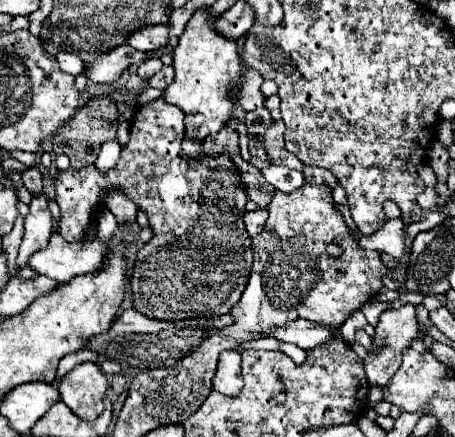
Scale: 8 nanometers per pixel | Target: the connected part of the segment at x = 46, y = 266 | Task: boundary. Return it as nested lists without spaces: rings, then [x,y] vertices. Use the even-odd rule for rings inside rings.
[[[104,211],[102,217],[98,219],[100,227],[98,227],[98,235],[96,235],[94,239],[82,241],[82,243],[68,243],[60,233],[56,233],[56,235],[50,237],[50,243],[48,243],[46,249],[42,249],[42,251],[38,251],[38,253],[34,253],[34,255],[30,257],[28,265],[30,265],[36,273],[46,275],[46,277],[50,277],[50,279],[56,279],[58,283],[68,283],[68,281],[72,281],[72,279],[78,277],[78,275],[92,275],[92,273],[96,273],[96,271],[102,267],[104,259],[106,259],[106,253],[108,253],[108,249],[110,249],[112,235],[114,235],[114,231],[116,231],[116,227],[118,227],[114,219],[108,219],[108,215],[112,215],[112,213],[110,213],[110,211]]]

